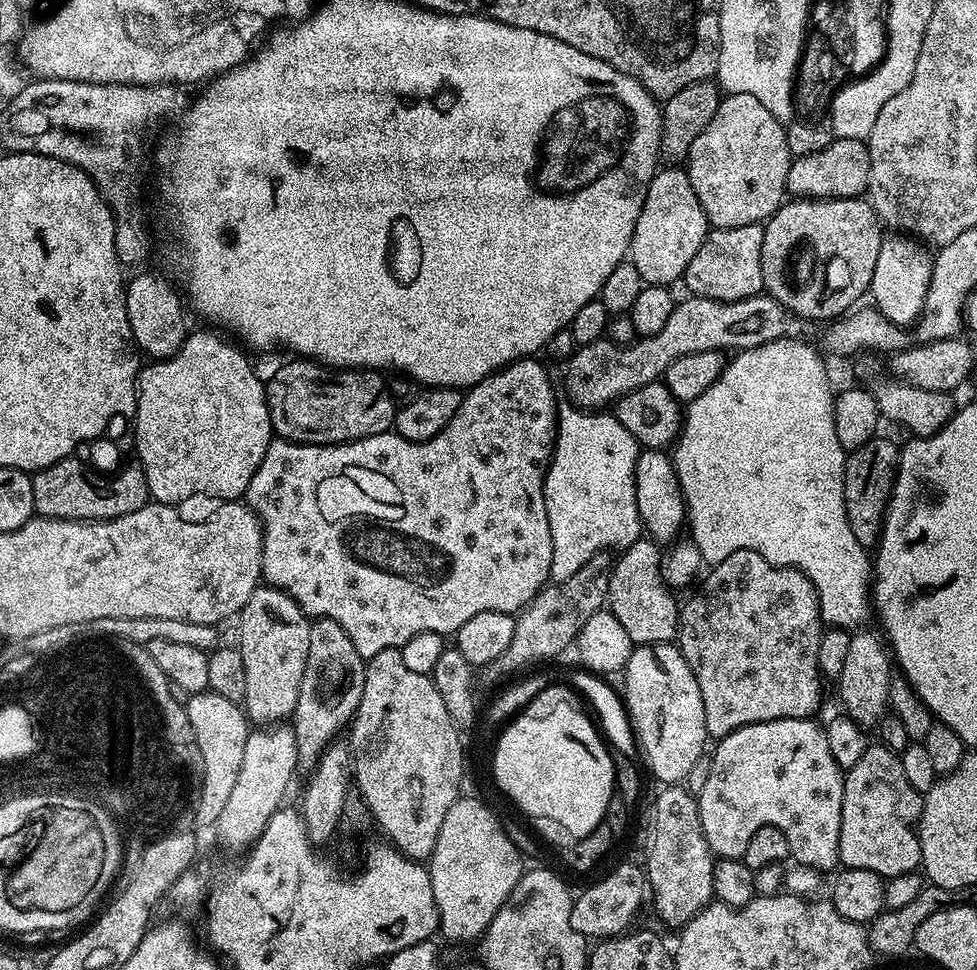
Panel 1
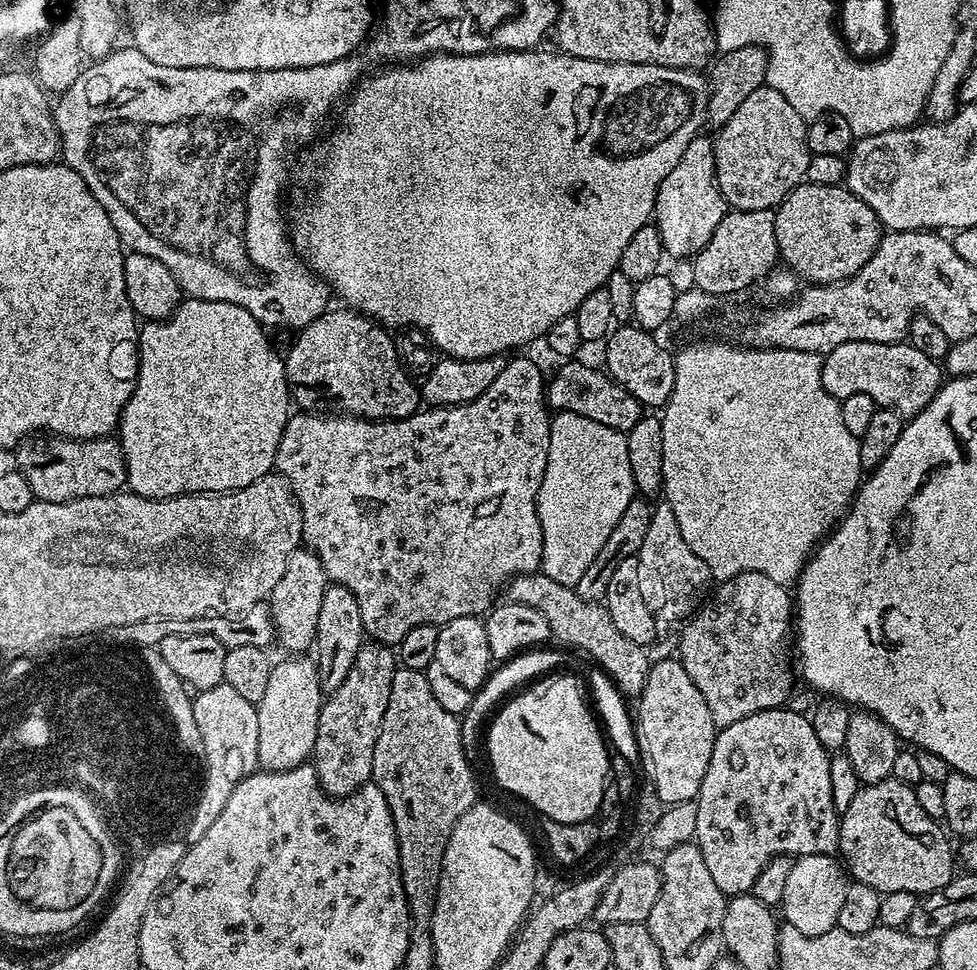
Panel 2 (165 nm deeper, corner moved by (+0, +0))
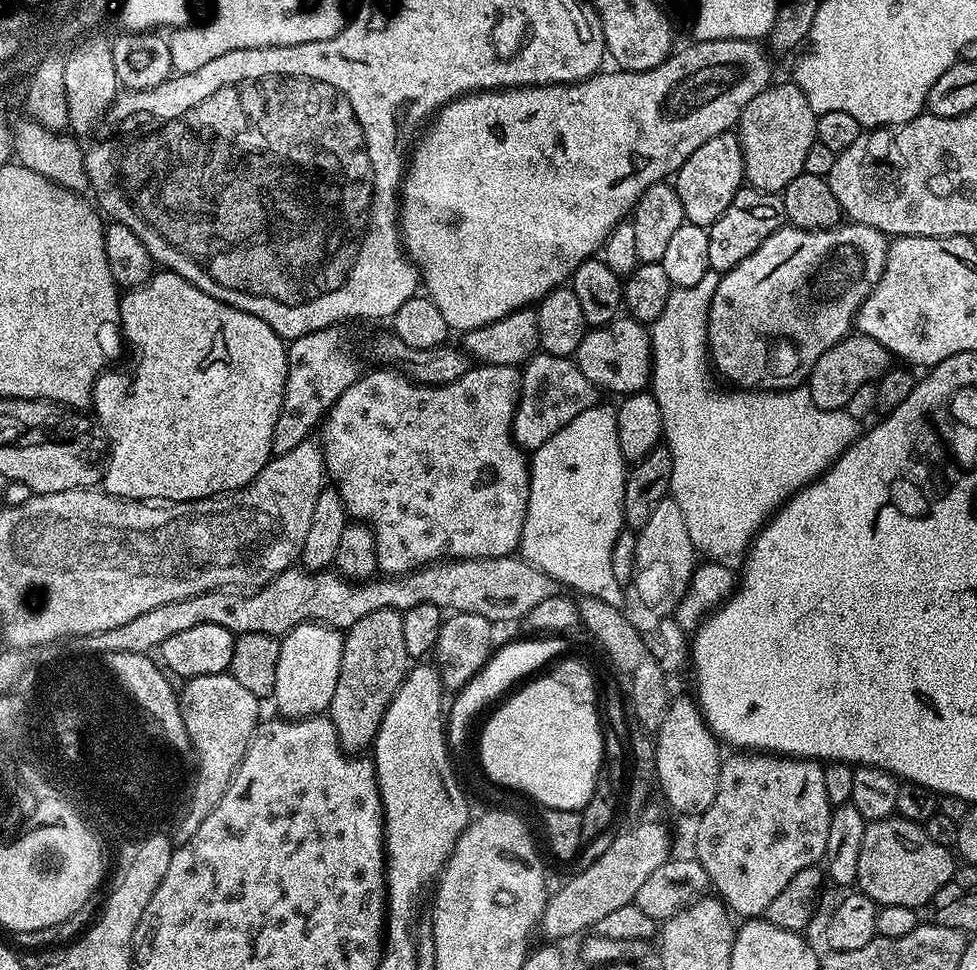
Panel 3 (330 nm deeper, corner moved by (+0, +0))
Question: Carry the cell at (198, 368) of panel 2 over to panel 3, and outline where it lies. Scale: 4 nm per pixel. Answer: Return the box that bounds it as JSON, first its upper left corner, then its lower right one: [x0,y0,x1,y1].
[91,270,288,500]

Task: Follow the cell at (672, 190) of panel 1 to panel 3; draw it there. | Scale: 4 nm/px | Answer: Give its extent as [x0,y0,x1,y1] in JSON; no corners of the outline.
[674,130,744,229]

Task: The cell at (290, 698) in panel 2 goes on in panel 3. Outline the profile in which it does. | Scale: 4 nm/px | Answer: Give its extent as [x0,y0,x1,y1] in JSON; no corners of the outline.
[271,624,344,720]

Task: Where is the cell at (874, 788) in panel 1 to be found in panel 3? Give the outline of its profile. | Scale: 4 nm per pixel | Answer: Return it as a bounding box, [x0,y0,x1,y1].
[856,814,958,910]

